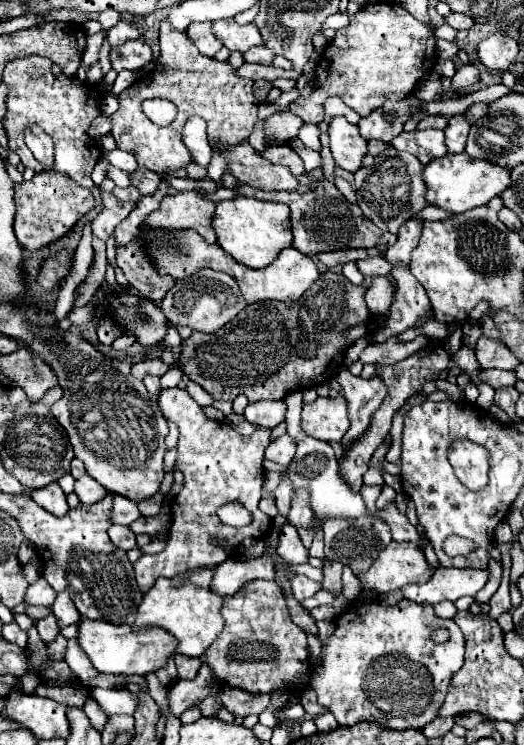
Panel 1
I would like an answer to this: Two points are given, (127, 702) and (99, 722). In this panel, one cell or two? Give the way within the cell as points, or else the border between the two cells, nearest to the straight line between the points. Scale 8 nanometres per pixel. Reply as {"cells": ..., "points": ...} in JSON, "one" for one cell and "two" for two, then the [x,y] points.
{"cells":"two","points":[[89,696],[91,696],[99,704],[99,707],[101,707],[103,713],[105,713],[105,715],[107,715],[108,718]]}

